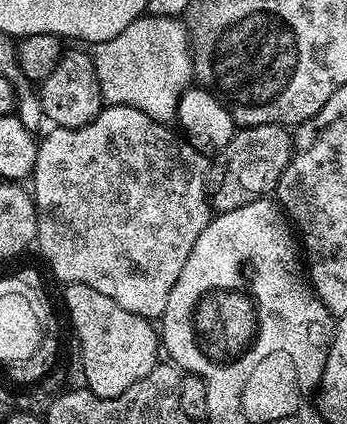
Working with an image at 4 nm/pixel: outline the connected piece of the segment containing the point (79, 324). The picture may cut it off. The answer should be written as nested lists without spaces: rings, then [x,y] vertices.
[[[68,284],[62,290],[75,336],[79,339],[79,352],[83,355],[86,391],[101,398],[117,398],[160,363],[161,336],[152,321],[133,314],[133,310],[125,310],[125,306],[117,306],[113,298],[93,290],[93,286]]]

